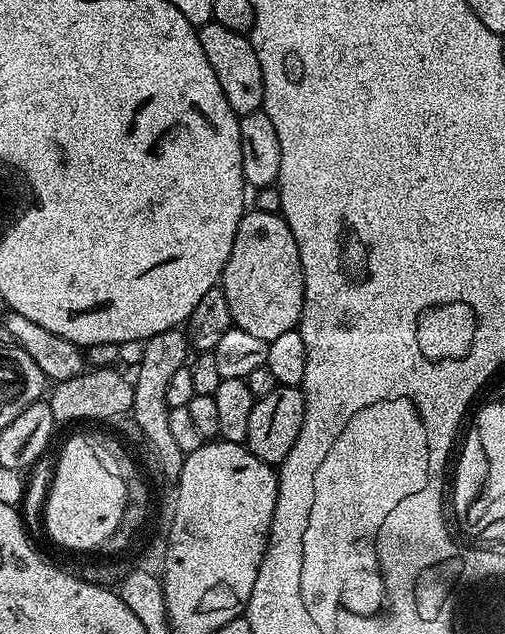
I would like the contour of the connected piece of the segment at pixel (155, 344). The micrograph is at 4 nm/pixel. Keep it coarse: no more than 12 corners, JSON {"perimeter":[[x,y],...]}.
{"perimeter":[[188,337],[143,341],[130,416],[161,470],[179,481],[186,453],[170,431],[166,386],[185,367]]}

